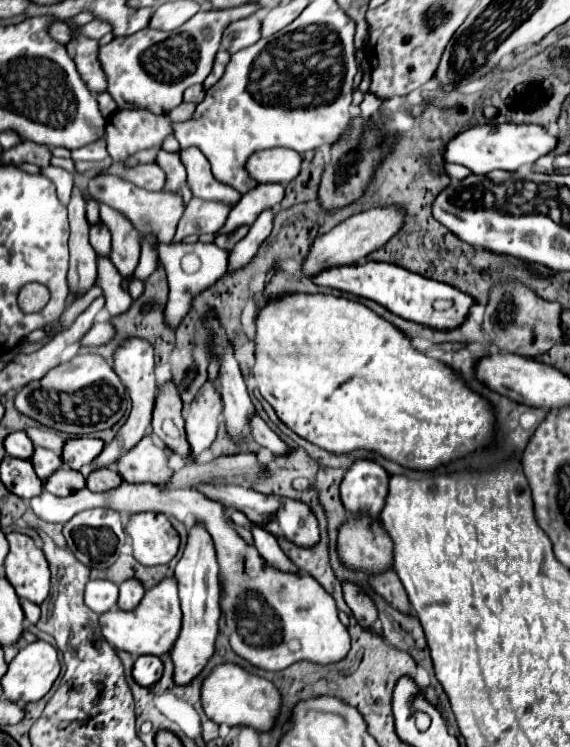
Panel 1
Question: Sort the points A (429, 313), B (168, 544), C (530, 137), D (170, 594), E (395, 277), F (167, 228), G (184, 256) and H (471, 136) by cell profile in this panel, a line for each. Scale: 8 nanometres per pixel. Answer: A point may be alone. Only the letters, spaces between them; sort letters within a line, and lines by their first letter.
A E
B
C H
D
F
G

